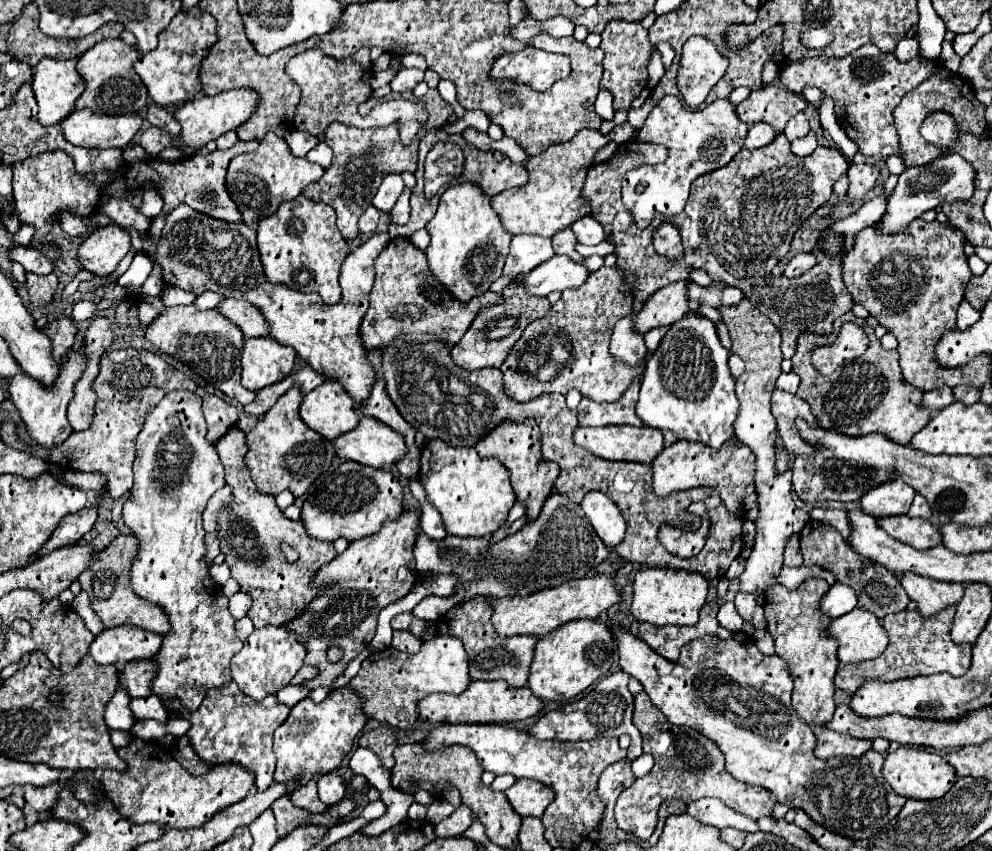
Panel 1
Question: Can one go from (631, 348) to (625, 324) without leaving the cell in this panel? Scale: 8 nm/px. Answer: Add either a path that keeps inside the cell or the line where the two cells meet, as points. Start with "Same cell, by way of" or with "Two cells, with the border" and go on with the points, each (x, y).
Same cell, by way of (623, 337)

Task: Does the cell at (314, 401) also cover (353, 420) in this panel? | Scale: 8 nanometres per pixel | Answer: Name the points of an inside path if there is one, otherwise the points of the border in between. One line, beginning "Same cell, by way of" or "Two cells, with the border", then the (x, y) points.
Same cell, by way of (343, 414)

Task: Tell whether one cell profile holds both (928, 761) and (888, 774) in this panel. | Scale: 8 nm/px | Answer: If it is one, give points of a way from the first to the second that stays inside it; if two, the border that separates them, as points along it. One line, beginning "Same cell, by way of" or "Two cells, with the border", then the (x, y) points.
Same cell, by way of (908, 765)

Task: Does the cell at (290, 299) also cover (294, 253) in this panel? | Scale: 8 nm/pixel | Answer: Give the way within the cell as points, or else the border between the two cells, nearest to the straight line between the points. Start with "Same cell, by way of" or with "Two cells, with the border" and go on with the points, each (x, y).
Two cells, with the border (257, 241), (262, 269), (271, 284), (284, 284), (299, 292), (316, 293), (316, 295), (320, 295), (325, 304), (330, 305)

